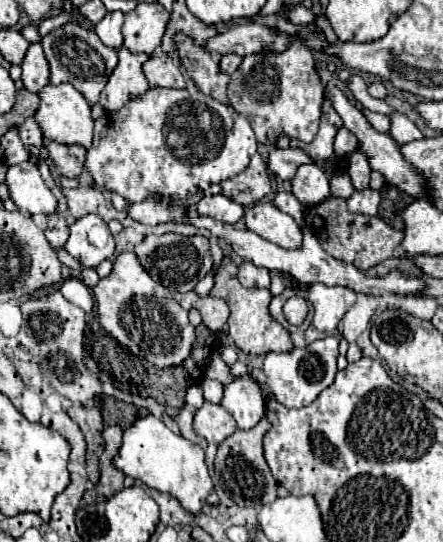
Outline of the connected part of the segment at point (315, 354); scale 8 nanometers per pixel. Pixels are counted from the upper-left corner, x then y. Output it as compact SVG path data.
M326 337L306 345L304 349L294 347L290 353L268 353L264 357L264 373L272 395L286 407L302 407L312 403L320 391L332 385L336 375L338 359L338 337Z

